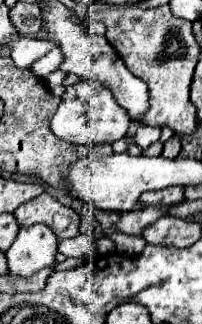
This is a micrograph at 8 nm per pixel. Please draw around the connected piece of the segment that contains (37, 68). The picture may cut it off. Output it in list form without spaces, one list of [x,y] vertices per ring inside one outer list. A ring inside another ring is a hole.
[[[54,47],[54,49],[48,51],[42,59],[38,59],[30,69],[32,69],[32,73],[34,73],[36,77],[46,77],[46,75],[58,71],[60,65],[62,65],[62,61],[64,61],[62,49],[60,49],[60,47]]]

